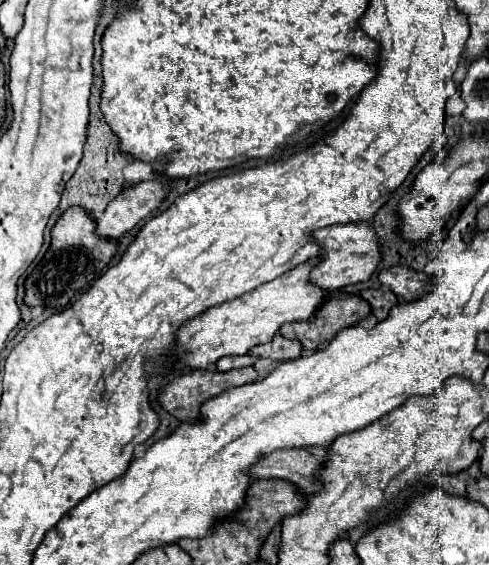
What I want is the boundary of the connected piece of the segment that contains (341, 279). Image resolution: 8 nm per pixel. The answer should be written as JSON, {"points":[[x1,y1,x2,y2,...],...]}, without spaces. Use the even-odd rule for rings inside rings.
{"points":[[366,221,318,229,314,233,314,239,322,245,322,253,318,255,322,261,312,269,310,281,314,281,318,287,326,291,336,291,352,283,368,281,372,273,378,269,378,263,382,261,382,249,380,249,374,225]]}

